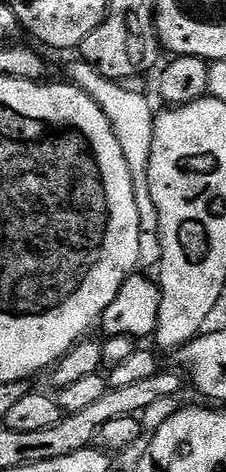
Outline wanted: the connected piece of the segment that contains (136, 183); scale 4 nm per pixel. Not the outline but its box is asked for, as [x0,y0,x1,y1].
[68,62,158,234]

